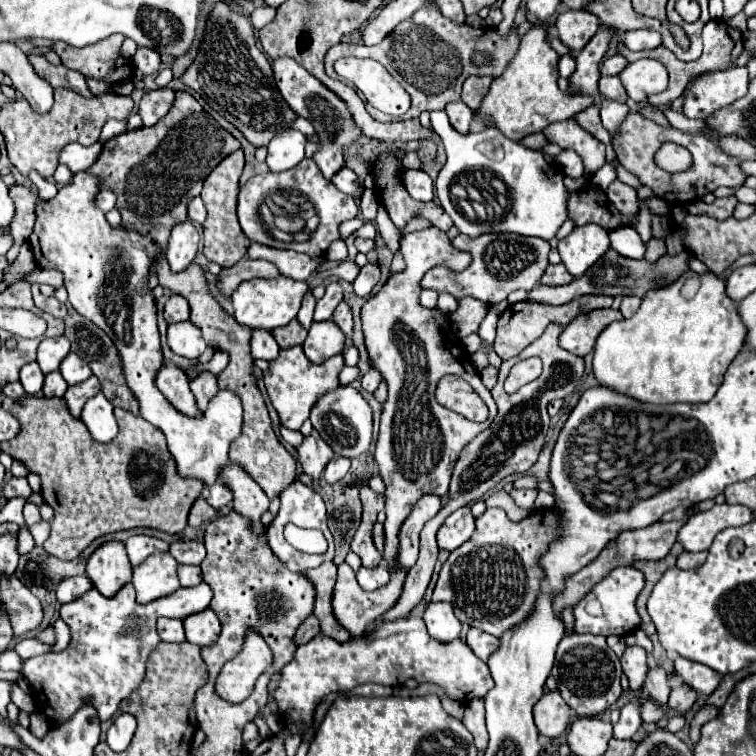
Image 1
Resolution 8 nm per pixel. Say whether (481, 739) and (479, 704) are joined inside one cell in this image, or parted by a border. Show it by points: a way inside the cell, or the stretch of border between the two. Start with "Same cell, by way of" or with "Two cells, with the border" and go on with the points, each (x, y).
Same cell, by way of (478, 722)

